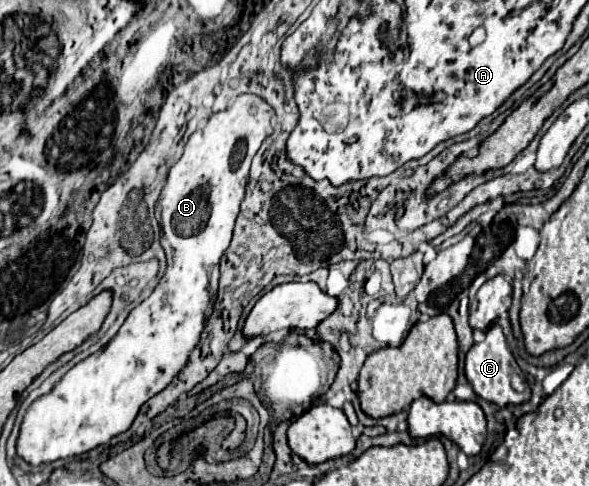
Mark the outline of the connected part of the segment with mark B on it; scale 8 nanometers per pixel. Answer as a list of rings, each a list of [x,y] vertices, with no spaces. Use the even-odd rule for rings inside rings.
[[[242,93],[232,101],[232,105],[226,111],[212,113],[206,125],[190,135],[184,147],[184,155],[170,169],[168,181],[156,203],[156,209],[160,211],[162,245],[168,257],[168,269],[164,277],[160,279],[158,287],[152,291],[152,295],[130,311],[130,315],[126,317],[118,333],[112,337],[112,341],[104,349],[76,363],[54,385],[50,393],[38,397],[28,407],[28,411],[22,417],[20,435],[16,441],[16,451],[26,463],[30,465],[52,463],[62,457],[82,455],[102,443],[108,443],[118,433],[126,431],[132,425],[134,417],[138,415],[138,409],[150,397],[166,389],[170,381],[174,379],[174,375],[178,375],[178,371],[186,367],[192,349],[198,345],[206,319],[212,313],[212,307],[218,295],[220,259],[230,245],[234,221],[240,211],[240,203],[244,199],[244,191],[248,183],[250,161],[260,149],[262,141],[272,131],[272,117],[274,117],[272,105],[268,105],[258,95]]]

